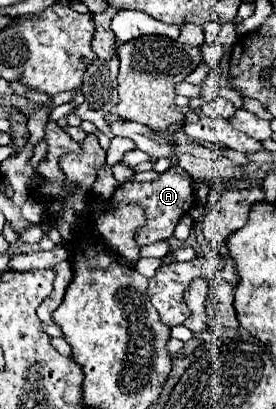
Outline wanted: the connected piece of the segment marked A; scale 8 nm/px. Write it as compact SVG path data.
M169 168L167 172L159 174L153 182L125 182L117 186L111 198L113 204L125 204L125 202L137 202L145 208L147 224L137 234L137 244L147 246L159 240L167 240L173 236L173 228L177 226L179 218L189 212L193 204L193 178L183 168Z

